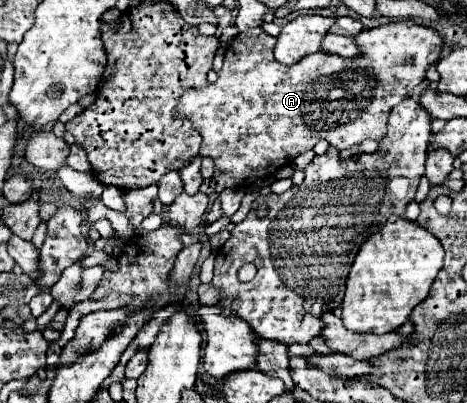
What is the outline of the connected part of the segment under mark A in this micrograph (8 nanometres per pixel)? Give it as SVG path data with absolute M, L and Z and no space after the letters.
M402 19L402 21L390 21L386 25L380 25L376 29L364 29L362 33L356 35L356 45L360 47L362 55L360 57L352 57L352 59L344 59L340 55L330 55L330 53L312 53L308 57L304 57L302 61L290 65L290 67L284 67L282 63L278 63L274 59L274 46L276 43L275 37L270 37L268 33L262 31L262 27L254 27L254 29L248 29L244 33L238 33L234 37L234 41L228 45L226 49L226 55L224 55L224 65L222 69L218 71L218 81L216 83L210 83L208 87L196 91L196 89L190 89L186 91L182 97L180 97L180 103L178 103L178 111L184 113L192 123L194 127L198 129L198 133L202 135L202 149L200 149L200 155L202 157L210 157L214 161L214 175L212 179L216 181L216 193L224 191L226 187L250 187L254 183L254 179L258 177L266 177L266 175L272 175L274 171L278 171L280 167L286 167L294 157L298 157L300 153L306 153L310 149L314 149L314 145L320 141L320 139L326 139L332 147L336 149L348 149L348 147L354 147L358 143L362 143L364 139L376 139L380 141L384 135L386 135L386 121L388 121L388 115L390 115L390 109L394 105L398 105L402 99L410 97L412 95L412 89L426 77L426 69L434 63L438 63L438 59L442 57L442 49L444 49L444 39L440 33L436 33L434 29L426 27L426 25L420 25L416 23L414 19Z

